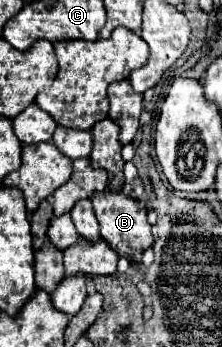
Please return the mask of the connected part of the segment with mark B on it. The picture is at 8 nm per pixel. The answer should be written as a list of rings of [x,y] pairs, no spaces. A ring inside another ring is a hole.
[[[122,190],[120,192],[94,192],[92,194],[92,204],[94,204],[94,212],[96,218],[100,222],[100,234],[102,238],[124,258],[132,260],[132,262],[140,262],[142,252],[152,246],[152,232],[150,232],[150,224],[146,220],[146,208],[140,206],[138,200],[126,196]]]

